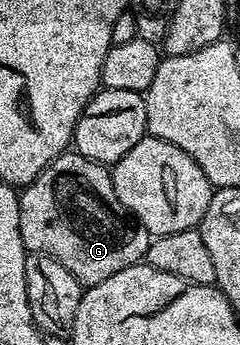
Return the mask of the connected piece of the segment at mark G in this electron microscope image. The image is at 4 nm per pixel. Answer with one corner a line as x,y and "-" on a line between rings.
76,152
60,154
39,172
33,183
20,191
19,197
19,232
26,251
59,260
82,287
99,284
107,280
107,276
115,276
115,272
123,272
123,268
131,268
144,259
151,236
121,209
113,191
112,173
100,162
93,162

